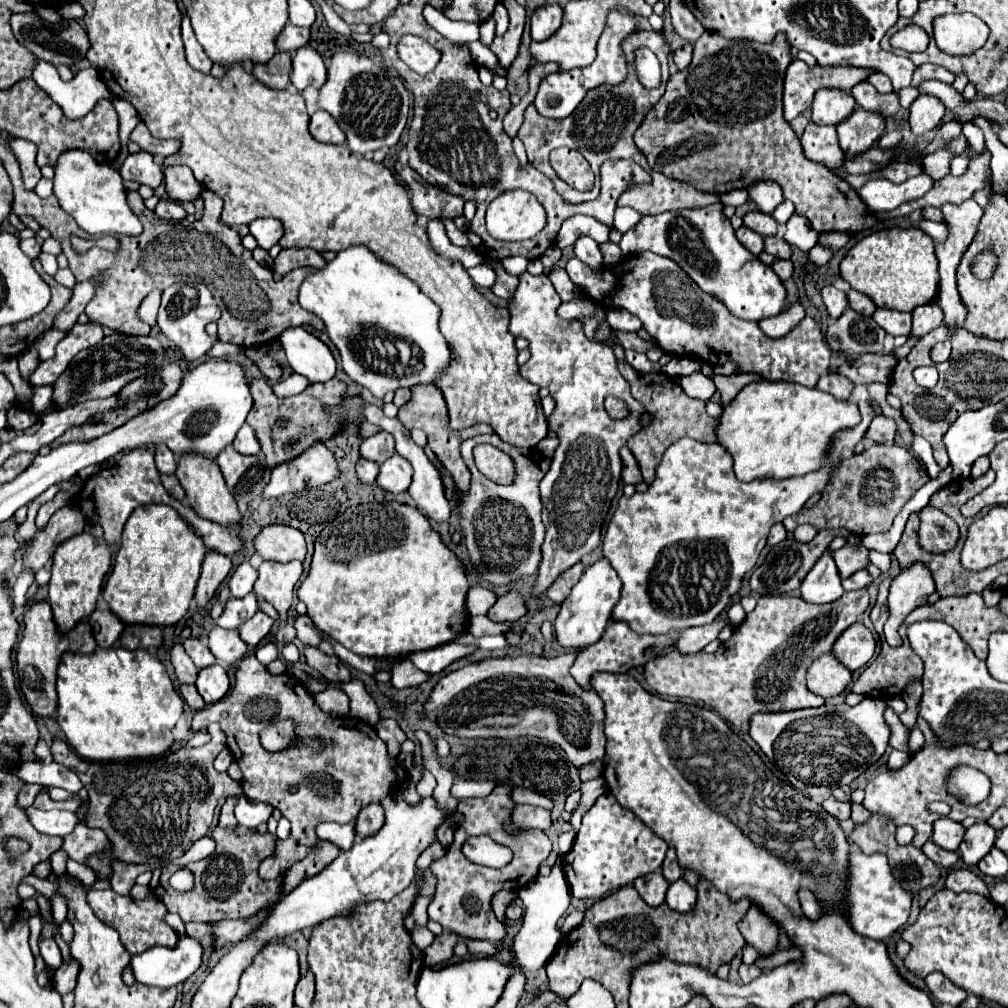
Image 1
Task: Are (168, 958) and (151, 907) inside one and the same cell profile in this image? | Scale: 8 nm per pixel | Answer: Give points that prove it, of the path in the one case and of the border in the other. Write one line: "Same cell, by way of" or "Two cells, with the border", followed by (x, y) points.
Two cells, with the border (132, 956), (144, 953), (146, 950), (151, 949), (151, 947), (174, 947), (177, 944), (178, 938)

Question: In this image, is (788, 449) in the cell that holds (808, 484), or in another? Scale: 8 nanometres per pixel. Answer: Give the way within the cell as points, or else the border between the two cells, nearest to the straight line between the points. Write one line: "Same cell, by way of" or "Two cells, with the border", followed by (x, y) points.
Two cells, with the border (744, 481), (749, 482), (760, 478), (786, 479), (787, 477), (801, 476), (818, 471), (828, 459), (828, 454), (832, 449), (836, 434), (841, 431)

